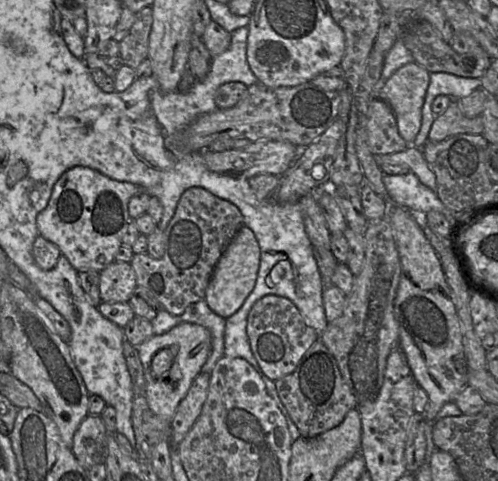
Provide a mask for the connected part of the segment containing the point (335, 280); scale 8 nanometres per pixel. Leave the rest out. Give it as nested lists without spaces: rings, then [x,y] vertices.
[[[314,248],[314,256],[325,287],[334,285],[349,295],[353,287],[354,275],[346,263],[338,263],[329,248]]]

